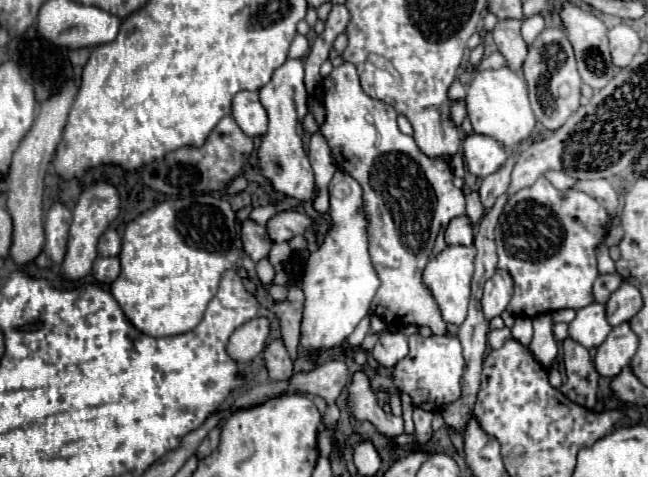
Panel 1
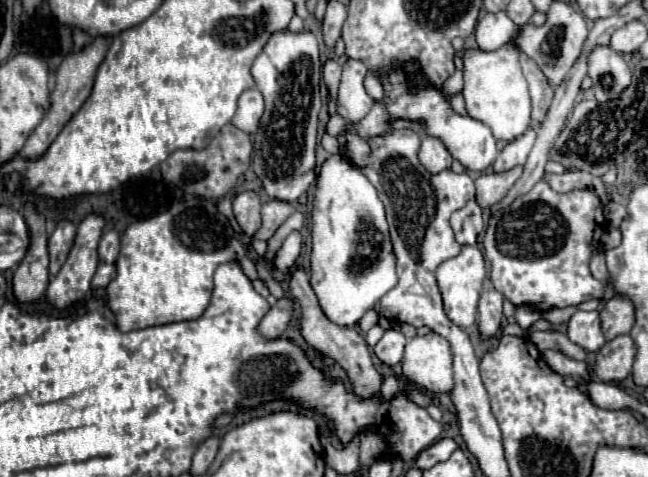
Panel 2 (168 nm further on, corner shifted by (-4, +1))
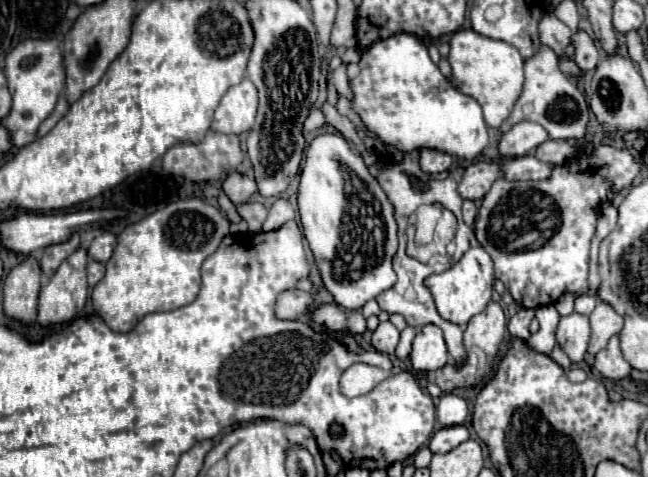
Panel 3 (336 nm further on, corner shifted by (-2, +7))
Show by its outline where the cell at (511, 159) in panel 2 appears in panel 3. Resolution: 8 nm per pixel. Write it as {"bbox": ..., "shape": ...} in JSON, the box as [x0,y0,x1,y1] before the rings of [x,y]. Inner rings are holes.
{"bbox":[499,121,549,159],"shape":[[[521,121],[521,123],[513,125],[507,133],[503,133],[503,137],[499,141],[499,153],[505,159],[521,157],[521,155],[533,153],[547,139],[549,139],[549,135],[539,123]]]}

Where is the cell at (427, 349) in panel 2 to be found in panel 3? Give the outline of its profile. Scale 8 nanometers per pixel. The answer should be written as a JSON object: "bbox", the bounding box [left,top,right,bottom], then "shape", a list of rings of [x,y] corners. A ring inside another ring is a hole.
{"bbox":[411,325,449,371],"shape":[[[423,325],[413,339],[411,365],[417,371],[435,371],[449,363],[447,345],[443,339],[443,331],[435,325]]]}

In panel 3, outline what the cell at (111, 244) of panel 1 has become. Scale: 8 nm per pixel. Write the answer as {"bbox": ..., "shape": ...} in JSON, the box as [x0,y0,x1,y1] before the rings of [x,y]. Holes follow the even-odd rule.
{"bbox":[87,231,115,263],"shape":[[[103,231],[91,241],[87,253],[89,253],[89,259],[99,261],[99,263],[107,263],[113,249],[115,249],[115,235],[111,231]]]}

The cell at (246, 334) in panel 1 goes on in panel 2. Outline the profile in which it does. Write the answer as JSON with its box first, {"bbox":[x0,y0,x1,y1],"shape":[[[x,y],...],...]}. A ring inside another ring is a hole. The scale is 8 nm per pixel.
{"bbox":[257,299,293,339],"shape":[[[279,299],[269,313],[261,319],[257,331],[261,333],[261,337],[265,339],[279,339],[281,333],[287,329],[287,323],[291,321],[291,311],[293,311],[293,303],[289,299]]]}

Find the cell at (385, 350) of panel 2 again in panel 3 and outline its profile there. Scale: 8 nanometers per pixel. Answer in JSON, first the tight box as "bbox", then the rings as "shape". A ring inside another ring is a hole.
{"bbox":[371,321,399,355],"shape":[[[383,321],[379,323],[379,327],[373,331],[373,337],[371,337],[371,345],[381,351],[381,353],[387,353],[391,355],[395,351],[399,343],[399,329],[391,323],[391,321]]]}

